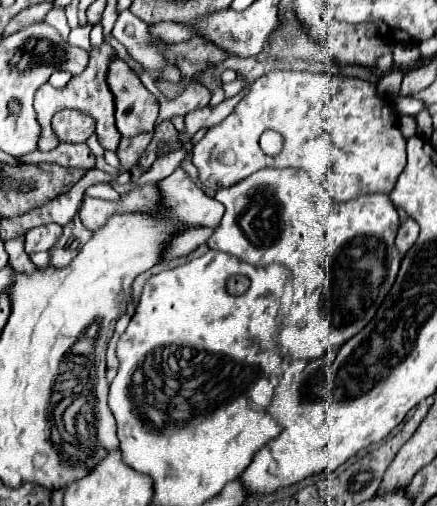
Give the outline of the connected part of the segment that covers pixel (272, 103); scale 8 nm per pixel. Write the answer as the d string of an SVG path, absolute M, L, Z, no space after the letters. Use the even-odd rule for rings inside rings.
M272 70L260 76L234 112L220 124L212 126L194 146L192 164L198 168L200 180L208 188L232 186L262 168L300 168L318 178L336 202L346 202L362 194L388 194L390 188L394 188L402 168L406 166L406 138L400 132L400 120L392 100L380 98L374 82L354 76L330 76L326 72ZM262 128L272 128L284 136L284 150L278 156L266 156L260 150L258 138Z

